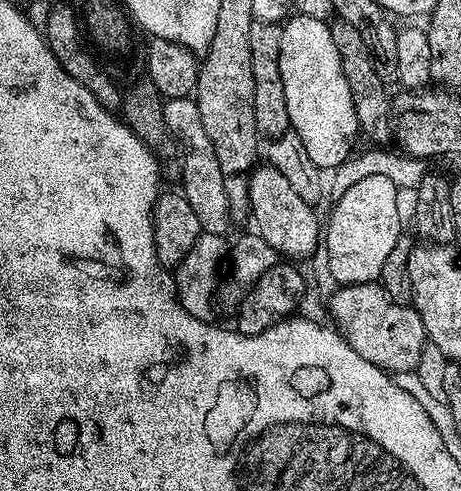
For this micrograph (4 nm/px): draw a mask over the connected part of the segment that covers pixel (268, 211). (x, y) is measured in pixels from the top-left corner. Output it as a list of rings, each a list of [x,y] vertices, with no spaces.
[[[269,165],[255,166],[250,173],[248,197],[249,218],[254,219],[253,230],[256,234],[264,241],[268,241],[268,245],[272,245],[272,249],[287,260],[309,260],[320,240],[320,223],[318,227],[318,215],[314,212],[317,210],[294,192],[292,184],[283,177],[280,169]]]

